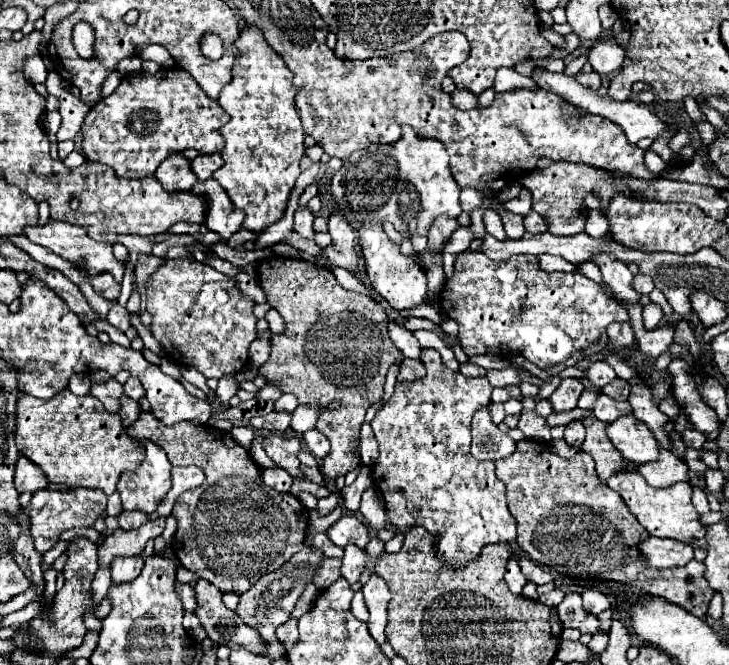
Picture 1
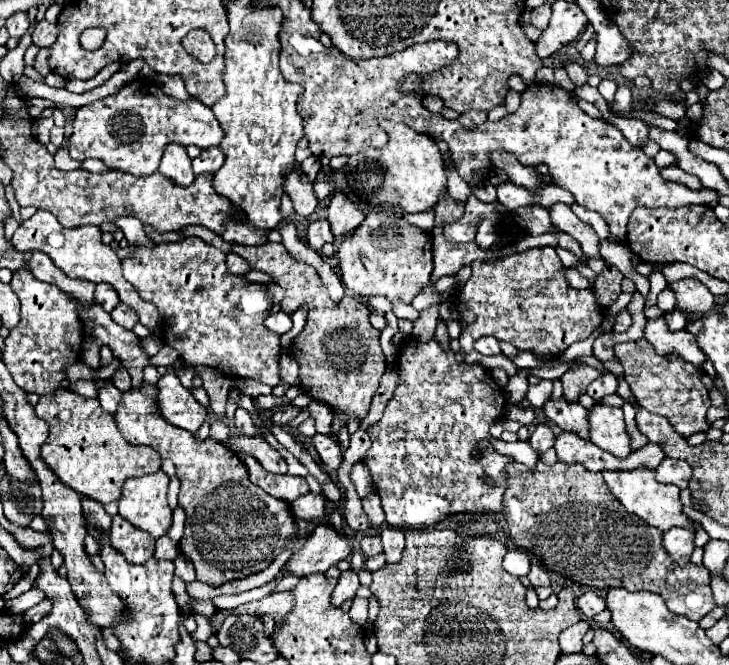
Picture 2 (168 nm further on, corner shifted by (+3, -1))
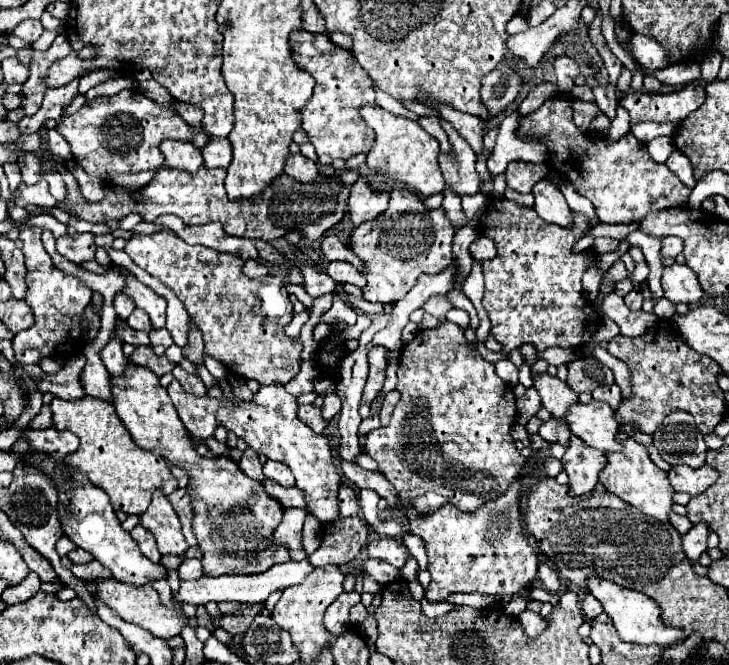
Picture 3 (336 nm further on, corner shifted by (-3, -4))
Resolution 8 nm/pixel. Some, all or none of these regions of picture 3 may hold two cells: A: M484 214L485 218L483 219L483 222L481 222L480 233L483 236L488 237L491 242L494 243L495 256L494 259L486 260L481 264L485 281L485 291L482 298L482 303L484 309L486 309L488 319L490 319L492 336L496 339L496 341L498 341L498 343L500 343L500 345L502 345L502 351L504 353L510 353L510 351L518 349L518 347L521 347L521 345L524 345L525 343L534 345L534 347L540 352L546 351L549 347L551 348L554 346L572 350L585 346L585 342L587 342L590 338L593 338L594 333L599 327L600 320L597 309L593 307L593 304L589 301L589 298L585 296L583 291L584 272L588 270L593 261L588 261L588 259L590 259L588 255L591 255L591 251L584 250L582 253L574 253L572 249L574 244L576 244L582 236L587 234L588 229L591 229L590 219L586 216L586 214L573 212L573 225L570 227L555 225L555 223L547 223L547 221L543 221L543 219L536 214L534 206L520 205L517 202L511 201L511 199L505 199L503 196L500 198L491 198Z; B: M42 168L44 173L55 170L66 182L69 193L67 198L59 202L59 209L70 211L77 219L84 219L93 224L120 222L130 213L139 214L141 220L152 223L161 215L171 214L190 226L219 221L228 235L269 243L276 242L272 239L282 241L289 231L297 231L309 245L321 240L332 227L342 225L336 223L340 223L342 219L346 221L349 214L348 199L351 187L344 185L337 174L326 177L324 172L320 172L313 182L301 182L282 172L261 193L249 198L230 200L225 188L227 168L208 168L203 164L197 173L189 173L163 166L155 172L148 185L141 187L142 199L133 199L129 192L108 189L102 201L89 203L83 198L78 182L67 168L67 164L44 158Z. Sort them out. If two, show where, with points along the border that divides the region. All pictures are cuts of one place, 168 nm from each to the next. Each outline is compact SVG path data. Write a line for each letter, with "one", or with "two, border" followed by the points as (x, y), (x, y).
A: one
B: one

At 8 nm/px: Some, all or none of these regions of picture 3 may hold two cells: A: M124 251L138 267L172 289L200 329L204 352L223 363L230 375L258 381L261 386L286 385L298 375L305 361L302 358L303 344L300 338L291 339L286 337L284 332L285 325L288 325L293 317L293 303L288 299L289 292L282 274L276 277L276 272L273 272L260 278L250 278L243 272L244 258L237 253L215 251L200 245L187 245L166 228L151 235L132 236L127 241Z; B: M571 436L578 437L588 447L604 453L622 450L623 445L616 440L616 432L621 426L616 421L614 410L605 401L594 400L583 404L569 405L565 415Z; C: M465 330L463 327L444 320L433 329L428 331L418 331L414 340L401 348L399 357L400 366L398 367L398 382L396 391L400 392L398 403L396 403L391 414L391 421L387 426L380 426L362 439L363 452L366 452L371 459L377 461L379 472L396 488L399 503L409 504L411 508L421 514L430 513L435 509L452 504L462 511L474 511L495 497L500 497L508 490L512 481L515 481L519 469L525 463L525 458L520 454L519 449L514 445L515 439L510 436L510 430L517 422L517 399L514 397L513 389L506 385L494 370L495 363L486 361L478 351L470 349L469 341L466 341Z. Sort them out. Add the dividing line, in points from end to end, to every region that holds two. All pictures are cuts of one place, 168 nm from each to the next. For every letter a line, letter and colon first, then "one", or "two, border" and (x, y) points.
A: one
B: one
C: one

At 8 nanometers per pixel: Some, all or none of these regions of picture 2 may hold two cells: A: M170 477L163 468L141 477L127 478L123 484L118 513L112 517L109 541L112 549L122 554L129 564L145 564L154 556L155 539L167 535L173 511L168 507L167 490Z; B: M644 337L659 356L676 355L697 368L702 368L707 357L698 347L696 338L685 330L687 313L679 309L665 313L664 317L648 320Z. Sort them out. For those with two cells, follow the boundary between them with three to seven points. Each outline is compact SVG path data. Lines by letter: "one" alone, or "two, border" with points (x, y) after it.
A: two, border (117, 514), (119, 513), (137, 527), (144, 529), (154, 539)
B: two, border (664, 316), (665, 324), (671, 331), (684, 329)

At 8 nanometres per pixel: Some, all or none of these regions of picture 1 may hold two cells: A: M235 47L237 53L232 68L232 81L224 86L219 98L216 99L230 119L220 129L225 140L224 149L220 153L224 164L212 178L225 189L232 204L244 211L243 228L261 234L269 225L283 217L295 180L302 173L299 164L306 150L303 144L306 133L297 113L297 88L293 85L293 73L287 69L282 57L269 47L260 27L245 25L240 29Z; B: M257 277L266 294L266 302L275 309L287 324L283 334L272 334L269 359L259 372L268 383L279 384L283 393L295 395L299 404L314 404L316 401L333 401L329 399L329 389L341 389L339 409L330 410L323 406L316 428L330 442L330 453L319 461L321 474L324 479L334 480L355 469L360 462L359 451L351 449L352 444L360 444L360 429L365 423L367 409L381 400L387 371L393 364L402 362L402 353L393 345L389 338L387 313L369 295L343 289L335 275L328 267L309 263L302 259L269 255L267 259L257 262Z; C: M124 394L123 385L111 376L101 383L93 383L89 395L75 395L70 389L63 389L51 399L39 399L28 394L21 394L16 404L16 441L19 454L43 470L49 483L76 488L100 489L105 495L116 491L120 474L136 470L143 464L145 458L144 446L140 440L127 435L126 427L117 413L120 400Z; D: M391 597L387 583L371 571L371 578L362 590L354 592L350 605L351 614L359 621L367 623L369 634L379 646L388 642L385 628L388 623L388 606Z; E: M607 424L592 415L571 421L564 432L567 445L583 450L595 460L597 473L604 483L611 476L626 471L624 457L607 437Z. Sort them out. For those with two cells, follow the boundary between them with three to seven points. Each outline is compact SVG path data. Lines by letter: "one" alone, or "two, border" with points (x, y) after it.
A: one
B: one
C: two, border (89, 395), (91, 394), (97, 398), (110, 412), (116, 413)
D: two, border (362, 590), (363, 600), (368, 611), (366, 622)
E: two, border (580, 420), (585, 430), (585, 436), (581, 445), (582, 449)

